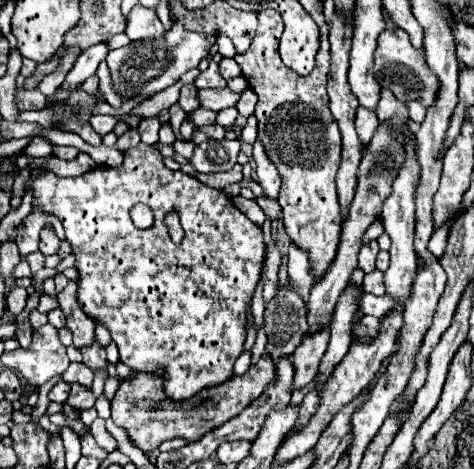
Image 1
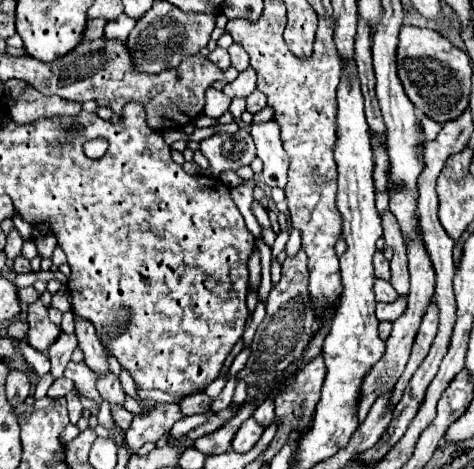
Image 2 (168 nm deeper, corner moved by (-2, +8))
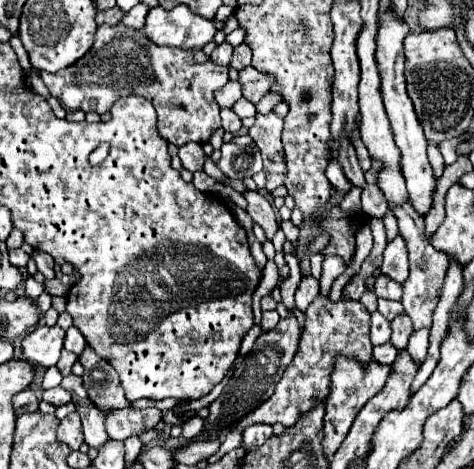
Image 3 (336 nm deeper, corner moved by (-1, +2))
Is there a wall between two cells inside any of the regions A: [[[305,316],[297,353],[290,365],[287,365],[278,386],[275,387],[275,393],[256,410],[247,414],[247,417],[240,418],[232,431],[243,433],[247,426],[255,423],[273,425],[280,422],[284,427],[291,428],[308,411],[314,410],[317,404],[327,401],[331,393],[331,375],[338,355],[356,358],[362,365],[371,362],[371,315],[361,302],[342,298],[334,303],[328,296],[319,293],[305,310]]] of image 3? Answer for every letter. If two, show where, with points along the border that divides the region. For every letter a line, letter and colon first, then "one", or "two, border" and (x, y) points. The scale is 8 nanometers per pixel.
A: one

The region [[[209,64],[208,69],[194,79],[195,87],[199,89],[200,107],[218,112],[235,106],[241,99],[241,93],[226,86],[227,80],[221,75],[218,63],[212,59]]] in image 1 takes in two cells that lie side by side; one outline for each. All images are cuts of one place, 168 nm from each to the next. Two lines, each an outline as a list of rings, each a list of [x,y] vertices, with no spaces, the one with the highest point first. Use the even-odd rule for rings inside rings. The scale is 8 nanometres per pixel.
[[[213,59],[209,62],[210,66],[195,76],[194,84],[198,89],[217,89],[227,87],[227,80],[221,75],[219,64]]]
[[[230,88],[199,89],[200,107],[218,112],[224,108],[235,106],[241,99],[240,92],[233,92]]]

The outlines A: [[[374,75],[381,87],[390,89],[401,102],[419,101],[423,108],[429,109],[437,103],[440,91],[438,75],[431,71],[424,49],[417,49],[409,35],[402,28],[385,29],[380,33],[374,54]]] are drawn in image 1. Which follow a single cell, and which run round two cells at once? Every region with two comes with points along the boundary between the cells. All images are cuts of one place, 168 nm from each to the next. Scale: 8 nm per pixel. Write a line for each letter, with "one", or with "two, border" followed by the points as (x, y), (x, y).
A: one

